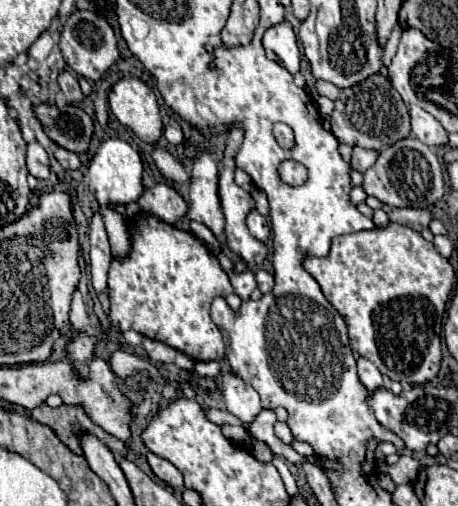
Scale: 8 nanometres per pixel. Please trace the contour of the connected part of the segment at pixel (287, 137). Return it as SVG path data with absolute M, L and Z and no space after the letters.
M276 123L274 125L274 139L284 149L292 149L294 147L294 131L284 123Z

